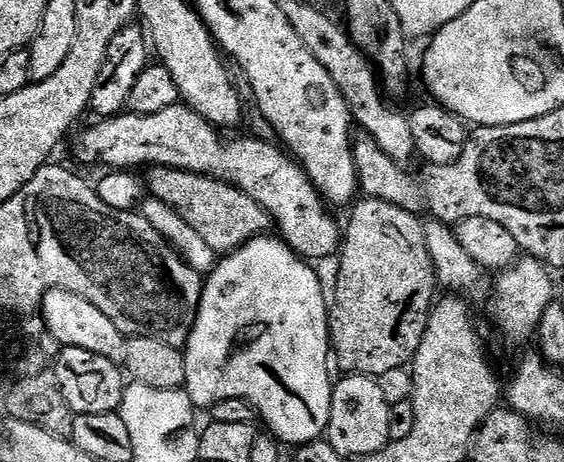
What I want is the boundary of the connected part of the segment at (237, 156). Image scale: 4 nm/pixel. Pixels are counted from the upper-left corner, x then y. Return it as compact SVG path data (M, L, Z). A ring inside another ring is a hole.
M181 102L158 110L158 114L134 114L123 111L118 116L100 118L95 121L72 144L72 156L80 164L105 164L108 170L137 170L145 166L158 168L180 168L183 172L193 172L199 176L211 176L213 180L224 180L232 184L242 194L250 194L262 210L268 212L268 219L280 227L279 235L297 256L309 261L335 257L342 247L342 228L324 209L324 196L312 185L312 179L305 174L295 159L286 155L279 147L267 144L264 140L220 140L221 129L208 124L196 111Z

